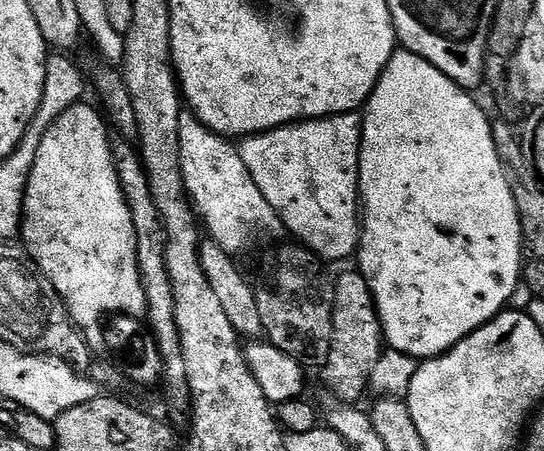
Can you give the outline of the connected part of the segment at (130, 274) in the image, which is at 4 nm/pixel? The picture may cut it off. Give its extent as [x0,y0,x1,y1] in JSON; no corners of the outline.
[22,105,147,344]

